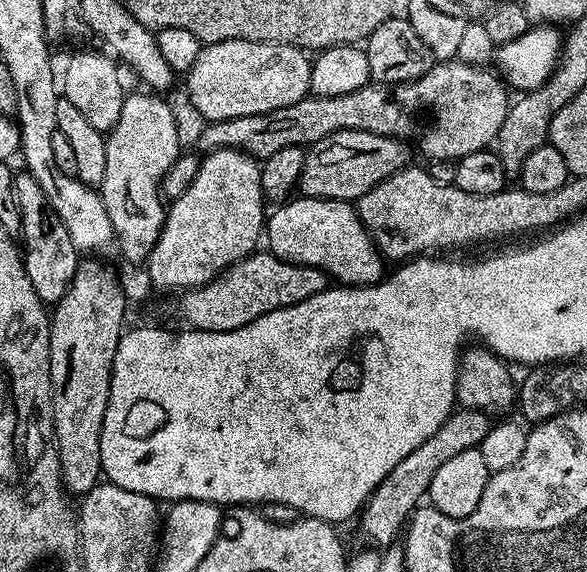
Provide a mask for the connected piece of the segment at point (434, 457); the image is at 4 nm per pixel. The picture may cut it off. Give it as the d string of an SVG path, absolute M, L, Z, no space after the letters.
M456 409L443 422L441 429L437 429L437 433L429 437L429 441L417 445L417 449L413 449L413 453L409 453L405 461L397 461L397 465L393 465L391 472L375 486L375 492L361 508L363 535L369 542L376 543L371 545L379 549L392 546L396 540L395 534L396 537L400 534L411 512L420 506L422 499L424 502L425 496L430 492L433 473L437 473L437 469L441 469L441 465L449 461L449 457L457 457L457 453L465 453L465 449L478 447L488 426L489 419L484 412Z

